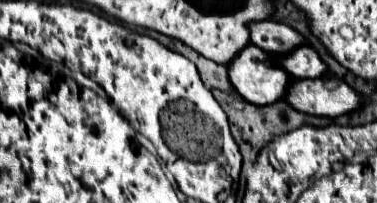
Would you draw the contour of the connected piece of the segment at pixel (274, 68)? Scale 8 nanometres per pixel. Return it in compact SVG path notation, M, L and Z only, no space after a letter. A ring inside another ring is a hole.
M247 45L229 65L229 79L237 93L253 105L271 105L287 95L291 77L273 55Z

